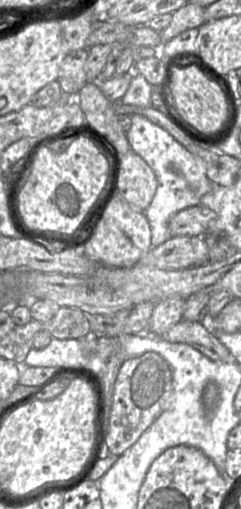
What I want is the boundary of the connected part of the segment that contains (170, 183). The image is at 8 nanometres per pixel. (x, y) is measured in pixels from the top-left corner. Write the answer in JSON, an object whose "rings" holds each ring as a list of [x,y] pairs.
{"rings":[[[139,114],[131,115],[131,122],[131,128],[126,133],[130,148],[152,168],[158,181],[156,193],[150,205],[145,210],[145,215],[151,229],[151,245],[154,248],[172,237],[169,231],[170,218],[183,209],[199,205],[202,196],[211,192],[214,185],[207,176],[204,160],[189,152],[169,132]]]}

